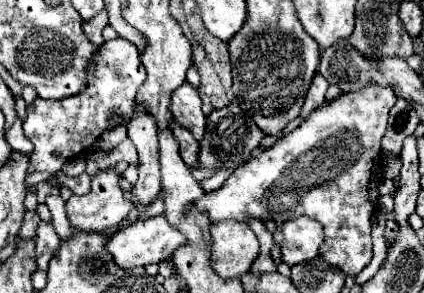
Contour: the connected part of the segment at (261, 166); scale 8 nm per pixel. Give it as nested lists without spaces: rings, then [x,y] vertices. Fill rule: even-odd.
[[[372,84],[358,92],[340,94],[332,102],[324,102],[322,108],[316,108],[296,130],[280,138],[272,148],[264,150],[260,156],[250,158],[246,164],[236,168],[222,188],[206,192],[194,206],[200,212],[206,212],[210,222],[220,220],[274,220],[286,222],[292,216],[310,216],[324,226],[326,242],[320,248],[320,256],[344,270],[346,274],[358,274],[372,260],[372,238],[370,238],[370,216],[376,210],[378,202],[378,182],[382,180],[380,164],[380,138],[386,132],[386,120],[392,104],[398,98],[390,88]]]

